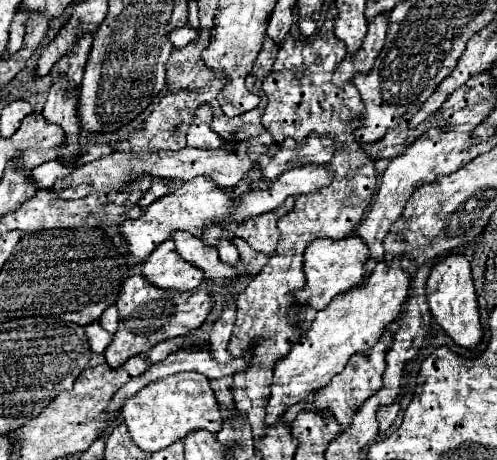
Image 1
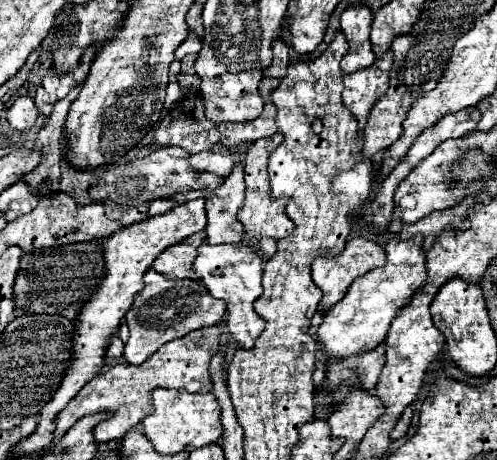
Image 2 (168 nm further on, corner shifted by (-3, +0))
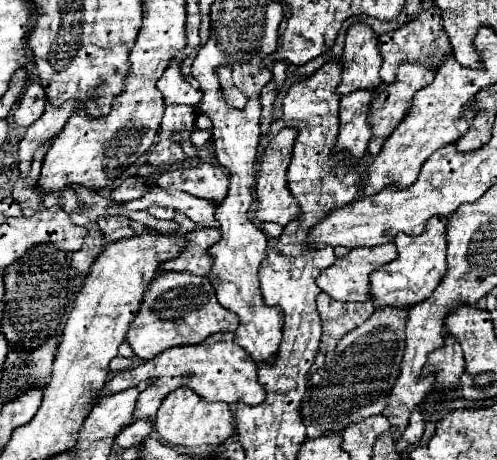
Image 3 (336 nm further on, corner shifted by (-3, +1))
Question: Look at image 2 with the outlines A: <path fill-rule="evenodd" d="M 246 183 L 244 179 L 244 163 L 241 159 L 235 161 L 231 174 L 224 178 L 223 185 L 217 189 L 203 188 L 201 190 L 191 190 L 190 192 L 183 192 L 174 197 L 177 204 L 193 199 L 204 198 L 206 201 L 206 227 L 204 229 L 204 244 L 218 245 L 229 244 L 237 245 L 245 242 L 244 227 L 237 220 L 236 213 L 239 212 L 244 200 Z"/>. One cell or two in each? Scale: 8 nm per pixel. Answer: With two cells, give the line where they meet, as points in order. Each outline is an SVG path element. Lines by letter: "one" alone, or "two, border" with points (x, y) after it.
A: one

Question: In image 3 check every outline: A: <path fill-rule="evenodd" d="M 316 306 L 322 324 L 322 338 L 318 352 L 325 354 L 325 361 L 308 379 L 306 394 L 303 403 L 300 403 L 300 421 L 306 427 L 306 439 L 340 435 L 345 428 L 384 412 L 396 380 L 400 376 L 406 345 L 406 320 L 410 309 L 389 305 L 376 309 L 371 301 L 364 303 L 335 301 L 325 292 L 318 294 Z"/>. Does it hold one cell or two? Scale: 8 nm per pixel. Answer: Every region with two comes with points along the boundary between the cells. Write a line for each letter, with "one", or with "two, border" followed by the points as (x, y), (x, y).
A: two, border (375, 308), (367, 319), (350, 330), (333, 349), (324, 353)

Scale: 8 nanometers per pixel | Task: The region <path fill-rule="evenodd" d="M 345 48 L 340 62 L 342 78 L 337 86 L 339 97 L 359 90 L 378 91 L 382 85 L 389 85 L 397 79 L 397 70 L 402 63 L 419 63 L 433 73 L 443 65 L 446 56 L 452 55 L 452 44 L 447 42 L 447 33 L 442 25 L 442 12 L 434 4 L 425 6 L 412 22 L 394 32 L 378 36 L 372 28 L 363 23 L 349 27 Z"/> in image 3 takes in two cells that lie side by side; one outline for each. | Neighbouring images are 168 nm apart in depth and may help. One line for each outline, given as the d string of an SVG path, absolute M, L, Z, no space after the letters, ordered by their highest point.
M434 4L425 6L412 22L394 32L378 36L379 53L382 56L380 77L384 85L389 85L397 79L397 70L402 63L419 63L433 73L443 65L446 56L452 55L452 44L447 42L447 33L442 25L442 12Z
M363 23L349 27L340 62L342 78L337 86L339 97L359 90L378 91L383 83L380 77L382 56L378 35Z

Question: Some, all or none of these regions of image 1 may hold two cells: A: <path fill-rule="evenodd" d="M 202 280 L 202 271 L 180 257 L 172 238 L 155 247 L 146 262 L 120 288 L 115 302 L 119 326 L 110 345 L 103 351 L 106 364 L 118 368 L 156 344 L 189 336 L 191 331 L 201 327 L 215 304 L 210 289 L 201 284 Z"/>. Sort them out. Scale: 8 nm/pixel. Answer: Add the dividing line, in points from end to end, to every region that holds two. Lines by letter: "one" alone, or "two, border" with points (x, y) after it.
A: two, border (139, 269), (144, 277), (159, 288), (187, 290), (201, 284)

